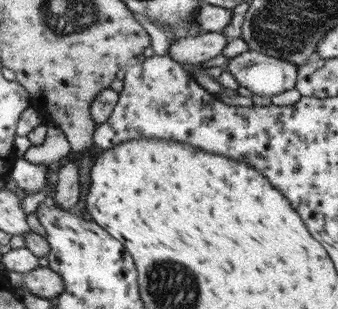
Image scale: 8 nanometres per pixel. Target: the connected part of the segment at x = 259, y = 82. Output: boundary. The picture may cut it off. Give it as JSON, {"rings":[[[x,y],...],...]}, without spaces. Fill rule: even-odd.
{"rings":[[[251,50],[228,58],[228,64],[225,67],[225,71],[232,73],[240,86],[250,89],[252,93],[261,95],[261,97],[271,98],[274,95],[280,95],[280,93],[288,91],[288,89],[295,88],[298,79],[297,69],[298,66],[294,63]]]}

